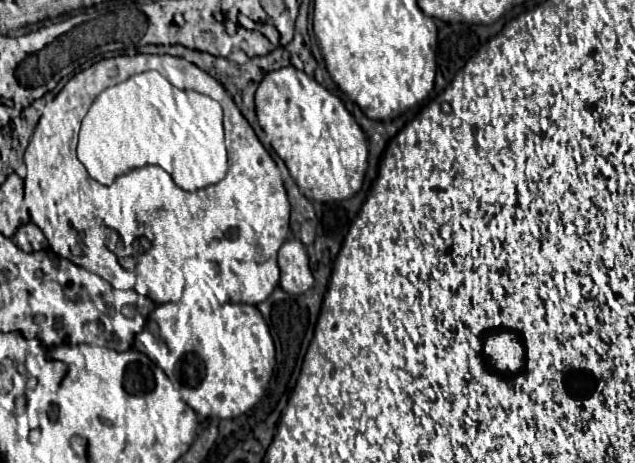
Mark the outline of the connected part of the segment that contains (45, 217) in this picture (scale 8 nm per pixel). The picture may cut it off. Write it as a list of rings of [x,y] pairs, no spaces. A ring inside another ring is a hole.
[[[115,56],[75,74],[55,96],[47,118],[39,120],[25,150],[25,204],[31,220],[43,230],[55,254],[99,274],[113,288],[133,288],[135,266],[137,270],[183,270],[191,280],[205,280],[221,304],[259,304],[279,284],[277,252],[289,232],[289,200],[277,164],[233,98],[213,76],[185,58],[173,56],[177,88],[207,94],[221,104],[229,172],[219,184],[185,192],[173,184],[163,168],[145,166],[105,186],[89,178],[77,160],[75,138],[93,98],[97,98],[101,90],[147,70],[157,70],[169,78],[163,68],[163,56]],[[139,238],[143,240],[141,248]]]

